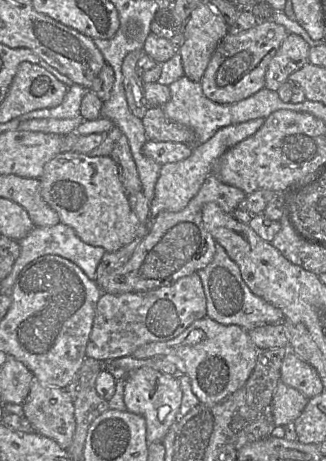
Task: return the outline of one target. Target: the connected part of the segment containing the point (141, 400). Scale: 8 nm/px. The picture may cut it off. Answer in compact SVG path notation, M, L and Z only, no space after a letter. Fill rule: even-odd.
M142 367L126 374L124 381L124 403L127 411L144 417L148 444L162 442L170 427L177 421L182 400L179 379L150 367Z

